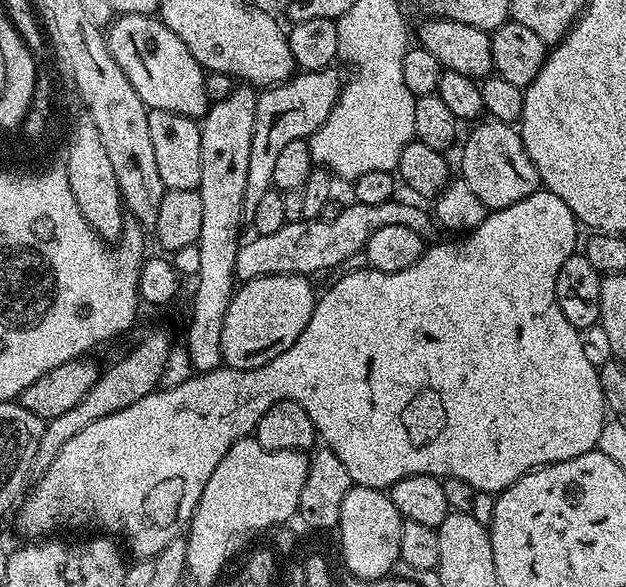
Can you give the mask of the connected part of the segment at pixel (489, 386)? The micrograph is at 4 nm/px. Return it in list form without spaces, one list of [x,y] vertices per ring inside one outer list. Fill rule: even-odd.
[[[539,190],[539,191],[536,191],[536,192],[533,192],[533,193],[532,193],[532,194],[528,194],[528,198],[524,198],[524,199],[523,199],[523,200],[521,200],[521,201],[520,201],[520,202],[516,202],[516,203],[515,203],[515,204],[513,204],[513,205],[512,205],[512,206],[504,206],[504,207],[503,207],[503,208],[496,208],[496,209],[493,209],[493,211],[491,211],[491,212],[490,212],[490,213],[489,213],[489,214],[487,214],[487,215],[486,215],[486,217],[485,217],[485,218],[484,218],[484,222],[480,222],[480,226],[476,226],[476,227],[475,227],[475,228],[474,228],[474,229],[472,229],[472,230],[471,230],[471,232],[470,232],[470,233],[468,233],[468,234],[466,234],[466,235],[463,235],[463,236],[462,236],[462,237],[461,237],[461,238],[454,238],[454,239],[451,239],[451,240],[454,240],[454,241],[452,241],[452,242],[451,242],[451,244],[434,244],[434,245],[432,245],[432,246],[431,246],[431,248],[430,248],[430,245],[429,245],[429,247],[427,247],[427,248],[426,248],[426,249],[425,249],[425,251],[423,251],[423,253],[422,253],[422,257],[420,257],[420,258],[419,258],[419,260],[417,260],[417,262],[415,262],[415,263],[414,263],[414,264],[413,264],[413,265],[412,265],[412,266],[408,266],[408,267],[407,267],[407,268],[405,268],[405,269],[404,269],[404,270],[400,270],[400,271],[399,271],[399,272],[376,272],[376,271],[373,271],[373,270],[365,270],[365,271],[366,271],[366,272],[350,272],[350,273],[348,273],[348,274],[347,274],[347,276],[342,276],[342,277],[340,277],[340,278],[339,278],[339,280],[338,280],[338,281],[336,281],[336,282],[335,282],[335,284],[334,284],[334,285],[332,285],[332,286],[331,286],[331,288],[330,288],[330,289],[328,289],[328,290],[327,290],[327,292],[326,292],[326,293],[324,293],[324,294],[323,294],[323,296],[322,296],[322,293],[321,293],[321,295],[319,295],[319,296],[318,296],[318,297],[317,297],[317,300],[316,300],[316,303],[315,303],[315,305],[314,305],[314,309],[313,309],[313,310],[312,310],[312,318],[308,318],[308,326],[304,326],[304,330],[303,330],[303,331],[302,331],[302,333],[301,333],[301,334],[300,334],[300,338],[299,338],[299,339],[298,339],[298,340],[297,340],[297,341],[296,341],[296,342],[292,342],[292,346],[291,346],[291,347],[290,347],[290,348],[289,348],[289,349],[288,349],[288,350],[284,350],[284,354],[276,354],[276,358],[272,358],[272,362],[268,362],[268,363],[267,363],[267,364],[265,364],[265,365],[264,365],[264,366],[256,366],[256,367],[255,367],[255,368],[253,368],[253,369],[252,369],[252,370],[240,370],[240,369],[239,369],[239,368],[228,368],[228,367],[225,367],[225,366],[223,366],[223,367],[221,367],[221,368],[217,368],[217,369],[216,369],[216,370],[212,370],[212,371],[211,371],[211,372],[200,372],[200,373],[197,373],[197,374],[190,374],[190,377],[188,377],[188,378],[187,378],[187,380],[182,380],[182,381],[180,381],[180,382],[179,382],[179,384],[174,384],[174,385],[172,385],[172,386],[171,386],[171,388],[166,388],[166,387],[163,387],[163,388],[162,388],[162,389],[161,389],[161,390],[159,390],[159,391],[156,391],[156,392],[153,392],[153,393],[152,393],[152,394],[148,394],[148,395],[147,395],[147,396],[145,396],[145,397],[144,397],[144,398],[140,398],[140,402],[132,402],[132,406],[128,406],[128,407],[127,407],[127,408],[125,408],[125,409],[124,409],[124,410],[116,410],[116,414],[108,414],[108,418],[100,418],[100,419],[99,419],[99,420],[97,420],[97,421],[96,421],[96,422],[92,422],[92,426],[84,426],[84,430],[80,430],[80,434],[76,434],[76,438],[68,438],[68,442],[64,442],[64,450],[60,450],[60,454],[56,454],[56,462],[52,462],[52,466],[48,466],[48,470],[47,470],[47,471],[46,471],[46,473],[45,473],[45,474],[44,474],[44,475],[42,475],[42,477],[41,477],[41,478],[40,478],[40,479],[39,479],[39,480],[38,480],[38,481],[37,481],[37,483],[35,483],[35,484],[38,484],[38,485],[36,485],[36,486],[35,486],[35,488],[34,488],[34,493],[32,493],[32,494],[31,494],[31,496],[30,496],[30,497],[28,497],[28,496],[29,496],[29,495],[27,495],[27,496],[26,496],[26,497],[25,497],[25,499],[23,499],[23,500],[22,500],[22,501],[21,501],[21,504],[20,504],[20,507],[19,507],[19,508],[18,508],[18,509],[17,509],[17,512],[18,512],[18,511],[19,511],[19,512],[18,512],[18,528],[19,528],[19,530],[20,530],[20,531],[22,531],[22,532],[23,532],[23,534],[24,534],[24,535],[26,535],[26,538],[46,538],[46,537],[49,537],[49,536],[50,536],[50,535],[51,535],[51,533],[53,533],[53,532],[50,532],[50,531],[52,531],[52,530],[53,530],[53,528],[54,528],[54,527],[58,527],[58,528],[94,528],[94,529],[90,529],[90,530],[97,530],[97,531],[98,531],[98,532],[99,532],[99,533],[102,533],[102,534],[109,534],[109,535],[110,535],[110,536],[111,536],[111,537],[114,537],[114,538],[119,538],[119,537],[118,537],[118,536],[122,536],[122,540],[123,540],[123,541],[122,541],[122,540],[121,540],[121,543],[122,543],[122,544],[123,544],[123,545],[125,545],[125,547],[126,547],[126,548],[127,548],[127,549],[128,549],[128,552],[129,552],[129,548],[128,548],[128,547],[130,547],[130,552],[131,552],[131,554],[132,554],[132,555],[134,555],[134,558],[153,558],[153,557],[156,557],[156,556],[158,556],[158,555],[159,555],[159,554],[160,554],[160,550],[164,550],[164,546],[168,546],[168,542],[172,542],[172,541],[173,541],[173,540],[177,540],[177,539],[179,539],[179,537],[181,537],[181,536],[182,536],[182,535],[183,535],[183,532],[184,532],[184,529],[185,529],[185,528],[186,528],[186,527],[187,527],[187,525],[189,525],[189,523],[190,523],[190,519],[191,519],[191,518],[193,518],[193,517],[194,517],[194,511],[195,511],[195,510],[196,510],[196,506],[197,506],[197,505],[198,505],[198,503],[199,503],[199,502],[200,502],[200,494],[204,494],[204,486],[208,486],[208,478],[212,478],[212,470],[216,470],[216,466],[220,466],[220,458],[224,458],[224,454],[225,454],[225,453],[226,453],[226,452],[227,452],[227,450],[229,450],[229,448],[231,448],[231,447],[232,447],[232,445],[233,445],[233,444],[235,444],[235,443],[236,443],[236,441],[237,441],[237,440],[241,440],[241,439],[243,439],[243,438],[246,438],[246,437],[249,437],[249,436],[250,436],[250,435],[251,435],[251,433],[253,433],[253,431],[254,431],[254,427],[255,427],[255,426],[257,426],[257,425],[258,425],[258,423],[259,423],[259,422],[260,422],[260,418],[264,418],[264,410],[268,410],[268,409],[269,409],[269,408],[270,408],[270,407],[271,407],[271,406],[272,406],[272,405],[273,405],[273,404],[275,404],[275,403],[276,403],[276,402],[280,402],[280,401],[281,401],[281,400],[291,400],[291,401],[292,401],[292,402],[296,402],[296,403],[297,403],[297,404],[299,404],[299,405],[300,405],[300,406],[304,406],[304,410],[308,410],[308,418],[312,418],[312,422],[313,422],[313,423],[314,423],[314,431],[315,431],[315,433],[317,433],[317,435],[318,435],[318,436],[319,436],[319,437],[320,437],[320,440],[321,440],[321,443],[322,443],[322,444],[323,444],[323,445],[325,445],[325,447],[327,447],[327,448],[330,448],[330,449],[331,449],[331,450],[333,450],[333,452],[334,452],[334,453],[335,453],[335,454],[336,454],[336,458],[340,458],[340,462],[344,462],[344,467],[345,467],[345,468],[347,468],[347,469],[348,469],[348,474],[349,474],[349,475],[350,475],[350,478],[351,478],[351,481],[353,481],[353,483],[354,483],[354,484],[355,484],[355,485],[357,485],[357,487],[359,487],[359,488],[381,488],[381,489],[383,489],[383,490],[389,490],[389,488],[390,488],[390,487],[391,487],[391,486],[392,486],[392,485],[394,485],[394,484],[395,484],[395,483],[396,483],[396,482],[400,482],[400,478],[408,478],[408,477],[409,477],[409,476],[411,476],[411,475],[412,475],[412,474],[428,474],[428,475],[429,475],[429,476],[436,476],[436,477],[439,477],[439,478],[445,478],[445,477],[448,477],[448,476],[451,476],[451,477],[452,477],[452,478],[460,478],[460,479],[463,479],[463,480],[464,480],[464,482],[468,482],[468,485],[470,485],[470,486],[472,486],[472,487],[473,487],[473,488],[475,488],[475,490],[477,490],[477,491],[480,491],[480,492],[488,492],[488,493],[491,493],[491,494],[497,494],[497,493],[500,493],[500,492],[503,492],[503,490],[505,490],[505,488],[507,488],[507,487],[508,487],[508,486],[512,486],[512,482],[516,482],[516,481],[517,481],[517,480],[519,480],[519,478],[520,478],[520,477],[521,477],[521,476],[522,476],[522,475],[523,475],[523,474],[525,474],[525,472],[532,472],[532,471],[534,471],[534,469],[535,469],[535,468],[542,468],[542,467],[544,467],[544,466],[545,466],[545,464],[555,464],[555,463],[556,463],[556,462],[564,462],[564,461],[565,461],[565,460],[567,460],[567,459],[568,459],[568,458],[576,458],[576,457],[577,457],[577,456],[579,456],[579,455],[580,455],[580,454],[584,454],[584,453],[585,453],[585,452],[593,452],[593,451],[595,451],[595,449],[597,449],[597,446],[598,446],[598,439],[599,439],[599,438],[600,438],[600,430],[601,430],[601,429],[602,429],[602,426],[603,426],[603,424],[605,424],[605,423],[607,423],[607,420],[608,420],[608,409],[607,409],[607,406],[606,406],[606,399],[605,399],[605,398],[604,398],[604,394],[603,394],[603,393],[602,393],[602,387],[601,387],[601,386],[600,386],[600,378],[599,378],[599,377],[598,377],[598,374],[599,374],[599,369],[598,369],[598,368],[597,368],[597,367],[596,367],[596,364],[595,364],[595,368],[594,368],[594,364],[593,364],[593,362],[592,362],[592,361],[590,361],[590,360],[589,360],[589,358],[588,358],[588,357],[586,357],[586,348],[585,348],[585,346],[584,346],[584,345],[582,345],[582,336],[583,336],[583,333],[582,333],[582,332],[581,332],[581,331],[579,331],[579,329],[577,329],[577,328],[574,328],[574,327],[573,327],[573,326],[572,326],[572,322],[568,322],[568,318],[564,318],[564,310],[560,310],[560,306],[559,306],[559,305],[558,305],[558,303],[557,303],[557,302],[556,302],[556,274],[560,274],[560,266],[564,266],[564,262],[568,262],[568,258],[569,258],[569,257],[570,257],[570,256],[573,256],[573,255],[575,255],[575,252],[576,252],[576,249],[577,249],[577,248],[574,248],[574,247],[576,247],[576,246],[577,246],[577,244],[578,244],[578,247],[579,247],[579,244],[580,244],[580,236],[579,236],[579,240],[578,240],[578,231],[580,231],[580,225],[579,225],[579,223],[578,223],[578,220],[577,220],[577,218],[576,218],[576,217],[575,217],[575,216],[574,216],[574,215],[573,215],[573,214],[572,214],[572,210],[568,210],[568,206],[564,206],[564,202],[563,202],[563,200],[561,200],[561,198],[556,198],[556,194],[552,194],[552,193],[551,193],[551,192],[547,192],[547,191],[545,191],[545,190]]]

